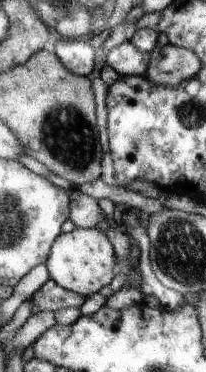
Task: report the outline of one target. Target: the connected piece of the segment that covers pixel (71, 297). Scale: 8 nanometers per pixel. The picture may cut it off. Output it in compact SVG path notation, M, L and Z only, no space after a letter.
M53 279L41 285L30 297L30 305L35 311L51 311L56 313L59 309L75 307L79 309L87 297L80 297L71 291L60 287Z

